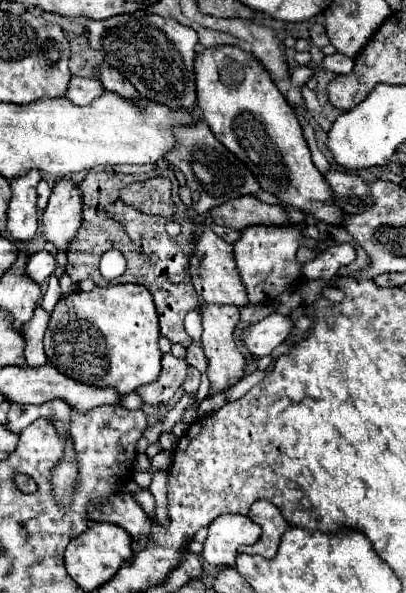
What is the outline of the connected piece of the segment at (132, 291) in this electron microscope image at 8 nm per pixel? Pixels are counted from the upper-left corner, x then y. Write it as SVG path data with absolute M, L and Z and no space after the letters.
M140 284L96 286L92 292L74 292L58 300L44 336L44 350L58 372L82 384L114 388L124 396L160 376L158 336L158 314L146 288Z

